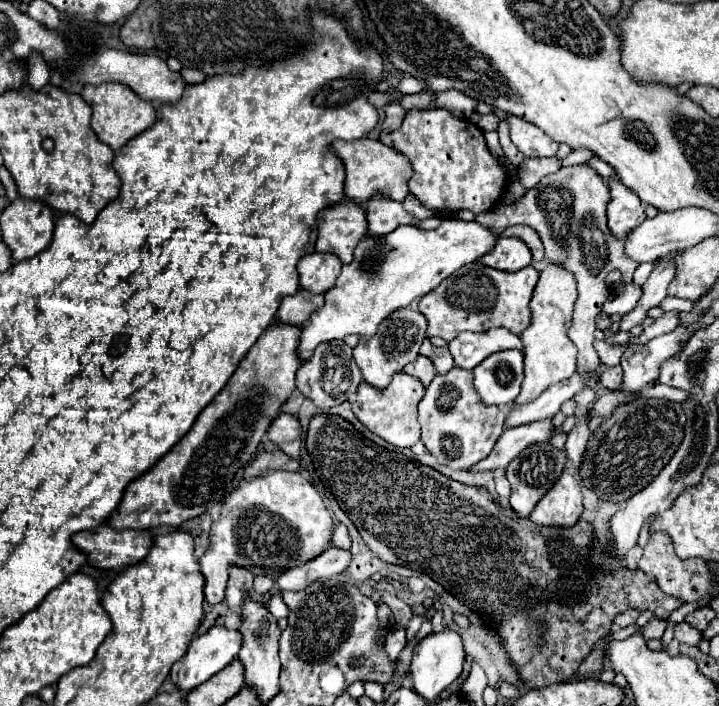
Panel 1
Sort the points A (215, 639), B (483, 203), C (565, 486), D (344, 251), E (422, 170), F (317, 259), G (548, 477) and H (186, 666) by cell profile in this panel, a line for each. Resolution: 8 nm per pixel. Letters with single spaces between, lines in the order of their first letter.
A H
B E
C
D
F
G

